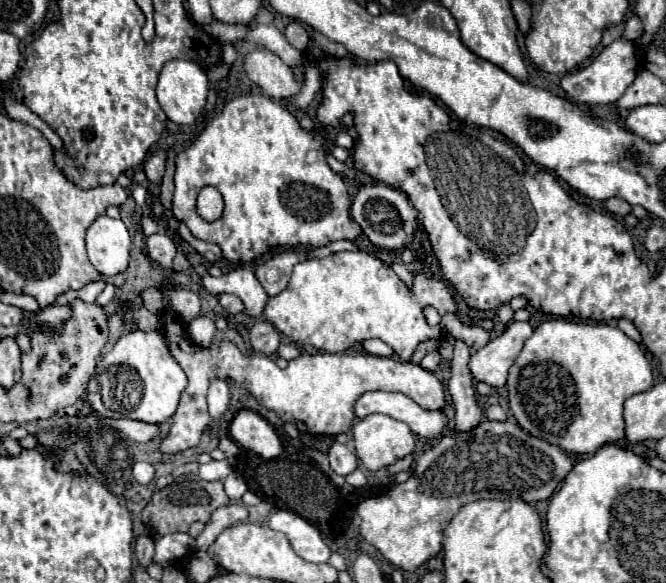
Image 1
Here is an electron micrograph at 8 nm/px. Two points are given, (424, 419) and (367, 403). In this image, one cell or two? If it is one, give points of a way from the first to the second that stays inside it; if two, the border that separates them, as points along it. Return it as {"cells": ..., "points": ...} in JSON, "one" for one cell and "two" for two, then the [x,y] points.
{"cells":"one","points":[[396,404]]}

